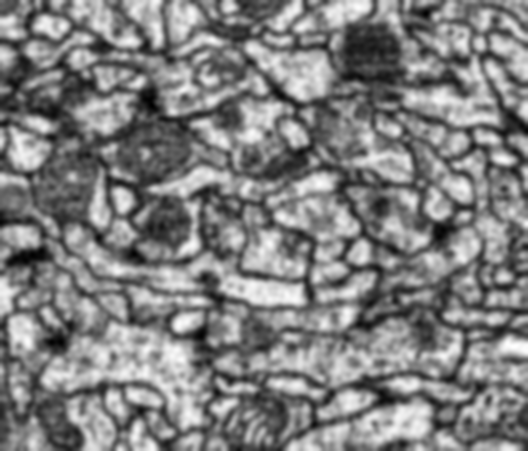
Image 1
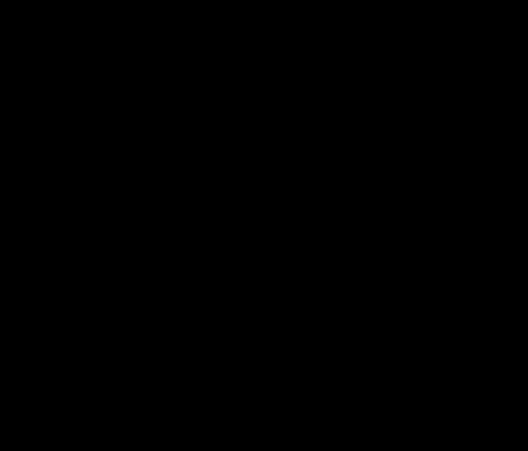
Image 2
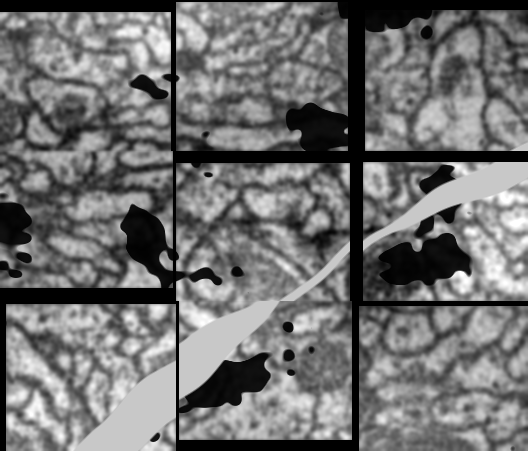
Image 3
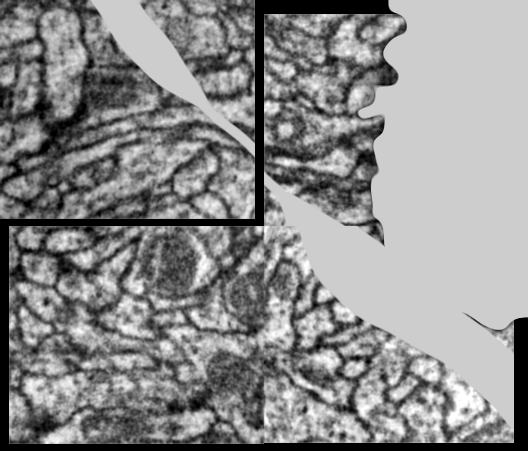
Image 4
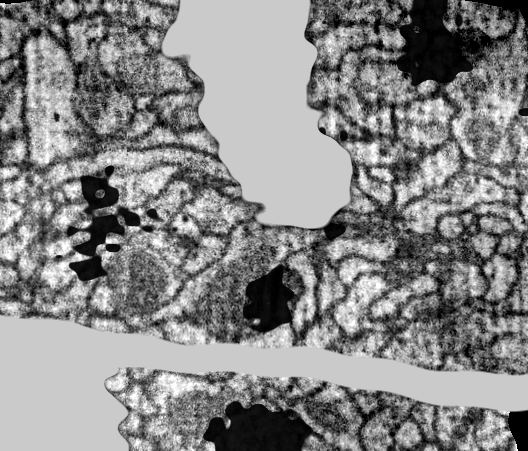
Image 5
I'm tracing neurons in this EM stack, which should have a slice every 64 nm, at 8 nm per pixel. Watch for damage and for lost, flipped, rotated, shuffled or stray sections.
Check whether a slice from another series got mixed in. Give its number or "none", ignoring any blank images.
none

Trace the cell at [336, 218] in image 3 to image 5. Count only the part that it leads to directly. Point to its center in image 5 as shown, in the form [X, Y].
[180, 191]

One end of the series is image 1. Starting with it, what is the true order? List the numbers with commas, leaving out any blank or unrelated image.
1, 4, 5, 3

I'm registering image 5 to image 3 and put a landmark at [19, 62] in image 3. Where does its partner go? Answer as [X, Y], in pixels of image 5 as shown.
[470, 79]

